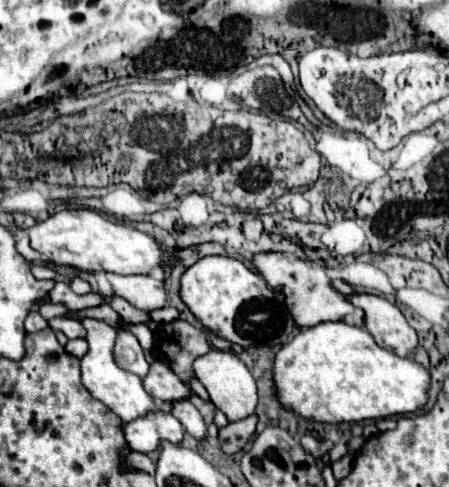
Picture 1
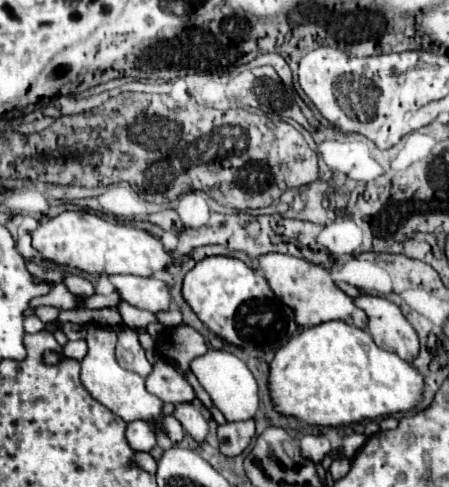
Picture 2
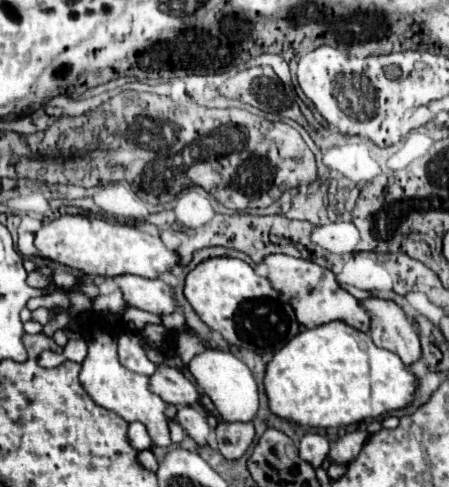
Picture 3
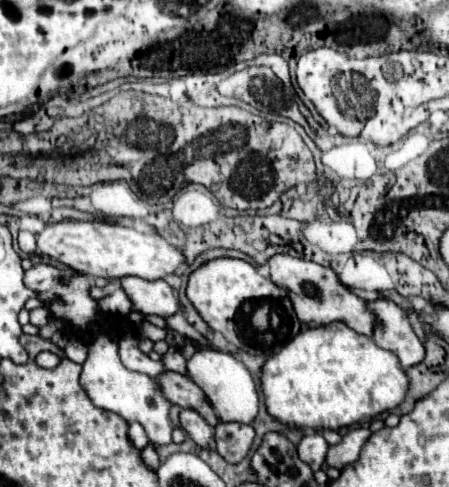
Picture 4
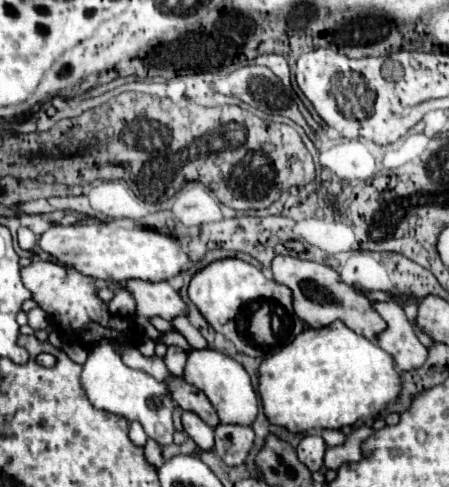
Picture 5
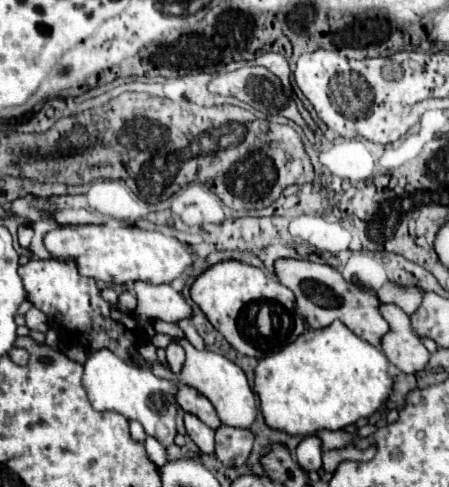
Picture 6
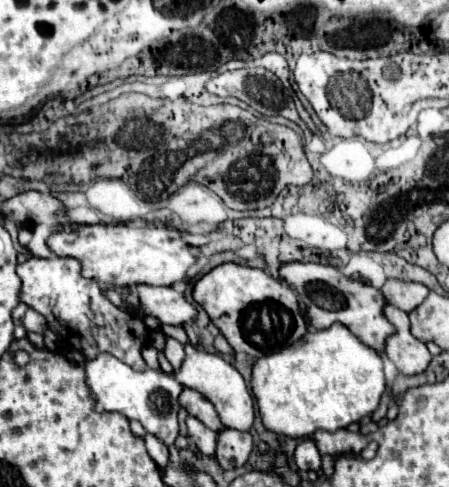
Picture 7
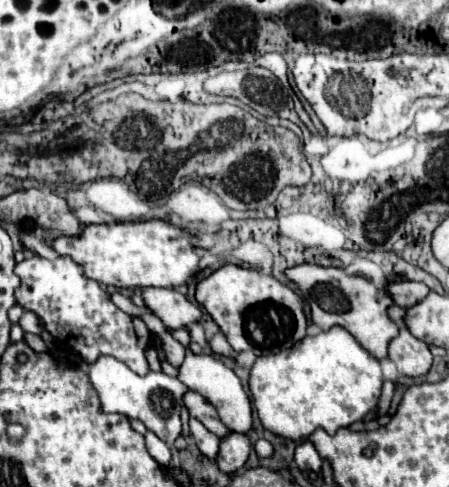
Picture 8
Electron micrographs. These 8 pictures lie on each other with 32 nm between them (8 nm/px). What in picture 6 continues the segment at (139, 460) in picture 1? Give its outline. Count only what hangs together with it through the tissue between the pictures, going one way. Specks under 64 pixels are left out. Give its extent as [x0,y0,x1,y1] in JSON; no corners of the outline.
[144,436,168,468]

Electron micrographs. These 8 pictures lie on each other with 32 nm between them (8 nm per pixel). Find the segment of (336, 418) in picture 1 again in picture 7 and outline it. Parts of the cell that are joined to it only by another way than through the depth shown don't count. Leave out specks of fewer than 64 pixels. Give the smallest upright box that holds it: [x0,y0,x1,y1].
[252,322,384,438]

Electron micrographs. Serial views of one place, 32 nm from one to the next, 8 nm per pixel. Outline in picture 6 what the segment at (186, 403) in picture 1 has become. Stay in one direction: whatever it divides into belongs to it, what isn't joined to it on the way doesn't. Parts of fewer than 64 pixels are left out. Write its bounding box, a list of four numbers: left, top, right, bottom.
[184,414,214,454]

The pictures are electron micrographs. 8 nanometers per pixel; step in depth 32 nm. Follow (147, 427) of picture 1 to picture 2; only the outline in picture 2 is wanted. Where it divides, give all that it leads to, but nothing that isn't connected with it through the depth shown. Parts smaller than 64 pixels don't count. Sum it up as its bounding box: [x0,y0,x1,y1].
[126,418,184,452]

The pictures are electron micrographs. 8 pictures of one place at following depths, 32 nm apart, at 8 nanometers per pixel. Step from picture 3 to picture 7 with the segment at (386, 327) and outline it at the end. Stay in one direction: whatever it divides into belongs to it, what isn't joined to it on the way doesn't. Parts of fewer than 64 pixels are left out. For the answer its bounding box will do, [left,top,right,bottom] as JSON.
[384,304,432,376]

